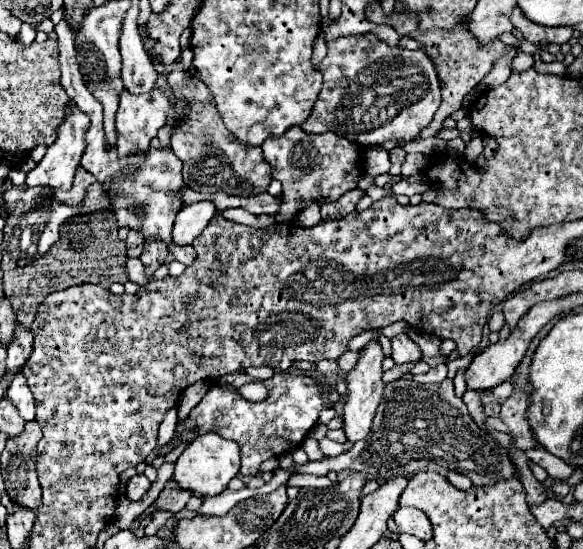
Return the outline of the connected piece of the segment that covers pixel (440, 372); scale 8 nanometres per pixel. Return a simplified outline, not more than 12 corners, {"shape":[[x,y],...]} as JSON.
{"shape":[[446,365],[430,367],[428,373],[416,375],[418,383],[440,383],[448,373]]}

